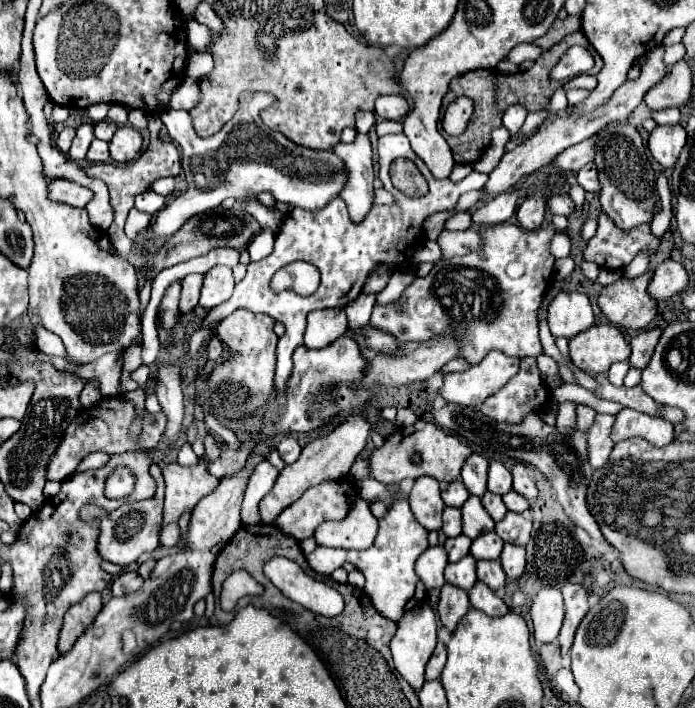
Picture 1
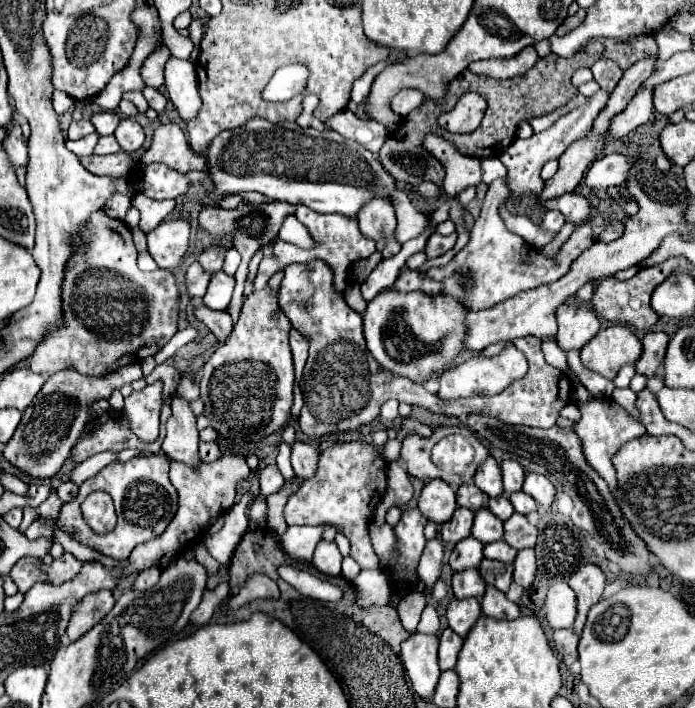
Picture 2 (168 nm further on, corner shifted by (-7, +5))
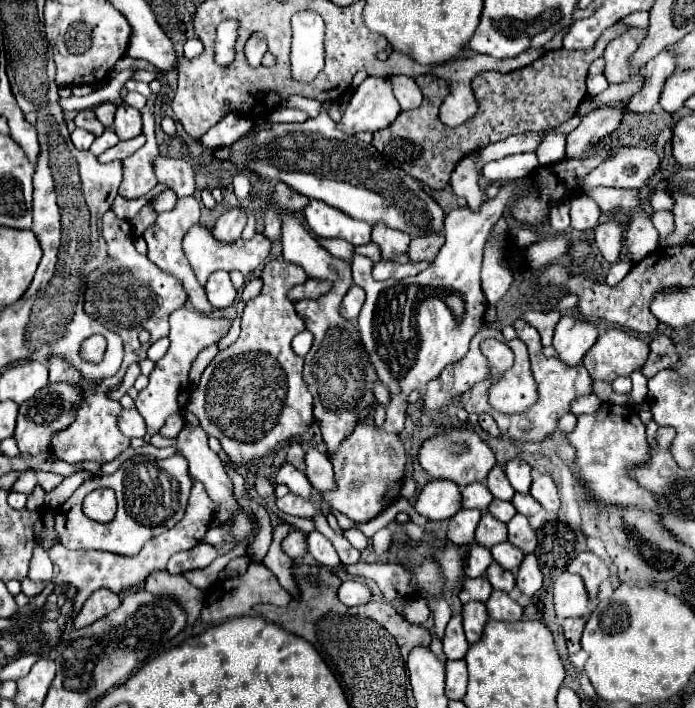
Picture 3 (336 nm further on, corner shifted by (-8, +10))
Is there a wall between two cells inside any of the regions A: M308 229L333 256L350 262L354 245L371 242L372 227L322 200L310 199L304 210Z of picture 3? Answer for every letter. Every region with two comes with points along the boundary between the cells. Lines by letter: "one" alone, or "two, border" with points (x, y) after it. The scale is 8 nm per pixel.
A: two, border (318, 237), (341, 237), (353, 245)

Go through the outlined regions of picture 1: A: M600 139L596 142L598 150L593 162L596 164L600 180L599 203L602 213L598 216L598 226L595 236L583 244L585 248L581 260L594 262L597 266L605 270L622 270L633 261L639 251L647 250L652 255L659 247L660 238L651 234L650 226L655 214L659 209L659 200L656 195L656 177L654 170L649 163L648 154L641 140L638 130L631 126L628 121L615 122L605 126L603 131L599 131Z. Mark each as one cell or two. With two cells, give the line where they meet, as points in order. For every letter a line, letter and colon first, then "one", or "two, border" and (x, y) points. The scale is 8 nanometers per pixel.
A: two, border (602, 213), (605, 213), (621, 229), (627, 230), (642, 224), (648, 225)

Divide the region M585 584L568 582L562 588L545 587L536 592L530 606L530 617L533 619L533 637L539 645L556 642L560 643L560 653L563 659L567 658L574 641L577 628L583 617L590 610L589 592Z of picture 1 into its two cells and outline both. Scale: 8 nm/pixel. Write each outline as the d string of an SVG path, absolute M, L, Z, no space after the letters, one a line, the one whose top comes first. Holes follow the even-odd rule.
M568 582L560 588L564 599L565 615L558 642L563 659L567 658L579 623L587 615L592 604L592 601L589 602L589 592L583 587L586 587L585 584Z
M545 587L537 591L529 612L533 619L533 637L536 643L543 645L558 641L565 615L560 589Z

